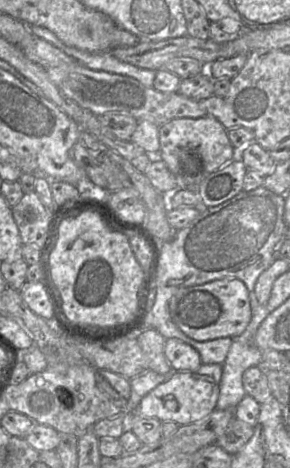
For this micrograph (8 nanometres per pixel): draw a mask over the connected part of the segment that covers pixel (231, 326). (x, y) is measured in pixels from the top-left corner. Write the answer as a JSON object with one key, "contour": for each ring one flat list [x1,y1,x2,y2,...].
{"contour":[[239,279,215,280,202,285,180,288,168,301,172,321,188,337,197,341,240,336,252,319,250,293]]}

